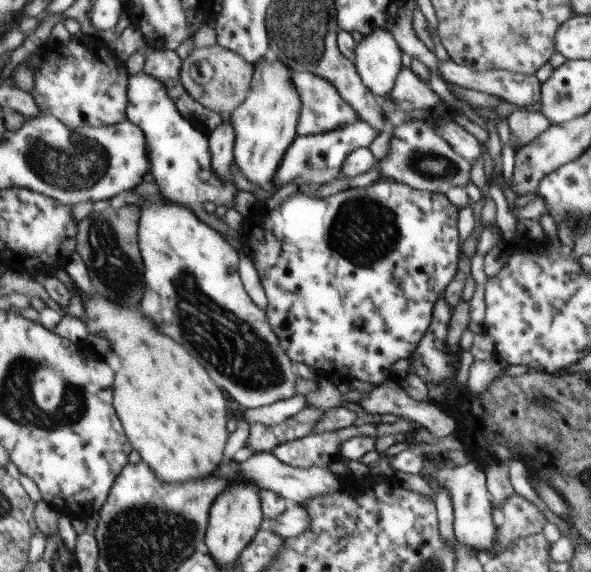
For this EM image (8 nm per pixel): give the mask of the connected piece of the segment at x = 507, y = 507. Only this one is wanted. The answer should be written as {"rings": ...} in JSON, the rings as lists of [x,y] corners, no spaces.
{"rings":[[[515,492],[507,496],[500,507],[494,547],[488,552],[492,556],[504,550],[517,538],[541,533],[545,525],[545,517],[541,515],[541,511]]]}

